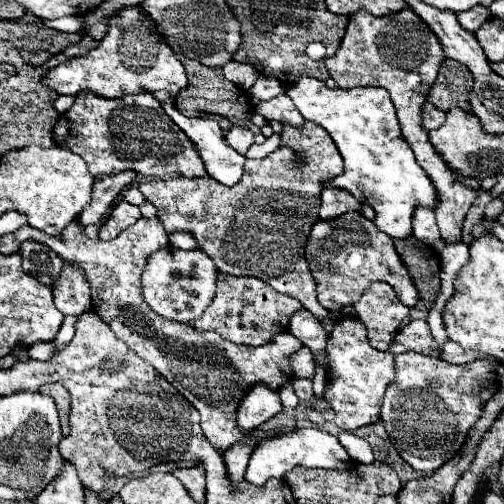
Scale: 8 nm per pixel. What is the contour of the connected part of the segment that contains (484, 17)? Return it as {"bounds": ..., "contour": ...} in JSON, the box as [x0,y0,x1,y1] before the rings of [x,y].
{"bounds":[457,6,491,32],"contour":[[[473,6],[473,8],[467,10],[467,12],[459,12],[457,18],[459,18],[459,22],[461,22],[461,26],[463,26],[465,30],[477,32],[477,30],[491,18],[491,12],[489,12],[489,8],[485,8],[485,6]]]}

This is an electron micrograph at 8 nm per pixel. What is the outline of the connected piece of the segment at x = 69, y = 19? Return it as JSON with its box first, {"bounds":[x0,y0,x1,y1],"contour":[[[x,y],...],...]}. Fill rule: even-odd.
{"bounds":[45,16,83,32],"contour":[[[63,16],[57,20],[45,20],[49,28],[61,30],[61,32],[81,32],[83,30],[83,18],[81,16]]]}

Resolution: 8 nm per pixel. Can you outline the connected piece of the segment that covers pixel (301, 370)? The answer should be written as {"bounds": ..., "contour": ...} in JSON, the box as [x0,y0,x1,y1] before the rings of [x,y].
{"bounds":[291,346,315,380],"contour":[[[303,346],[301,350],[297,350],[291,356],[291,372],[293,372],[293,380],[299,380],[299,378],[313,380],[313,376],[315,376],[315,360],[313,360],[311,350],[307,350]]]}

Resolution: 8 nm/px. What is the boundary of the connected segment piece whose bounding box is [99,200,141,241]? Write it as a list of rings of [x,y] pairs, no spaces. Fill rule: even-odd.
[[[121,200],[115,210],[111,212],[111,216],[107,218],[107,222],[101,226],[99,230],[99,238],[103,241],[111,240],[115,236],[119,236],[127,226],[133,226],[137,220],[141,218],[141,212],[137,206]]]

